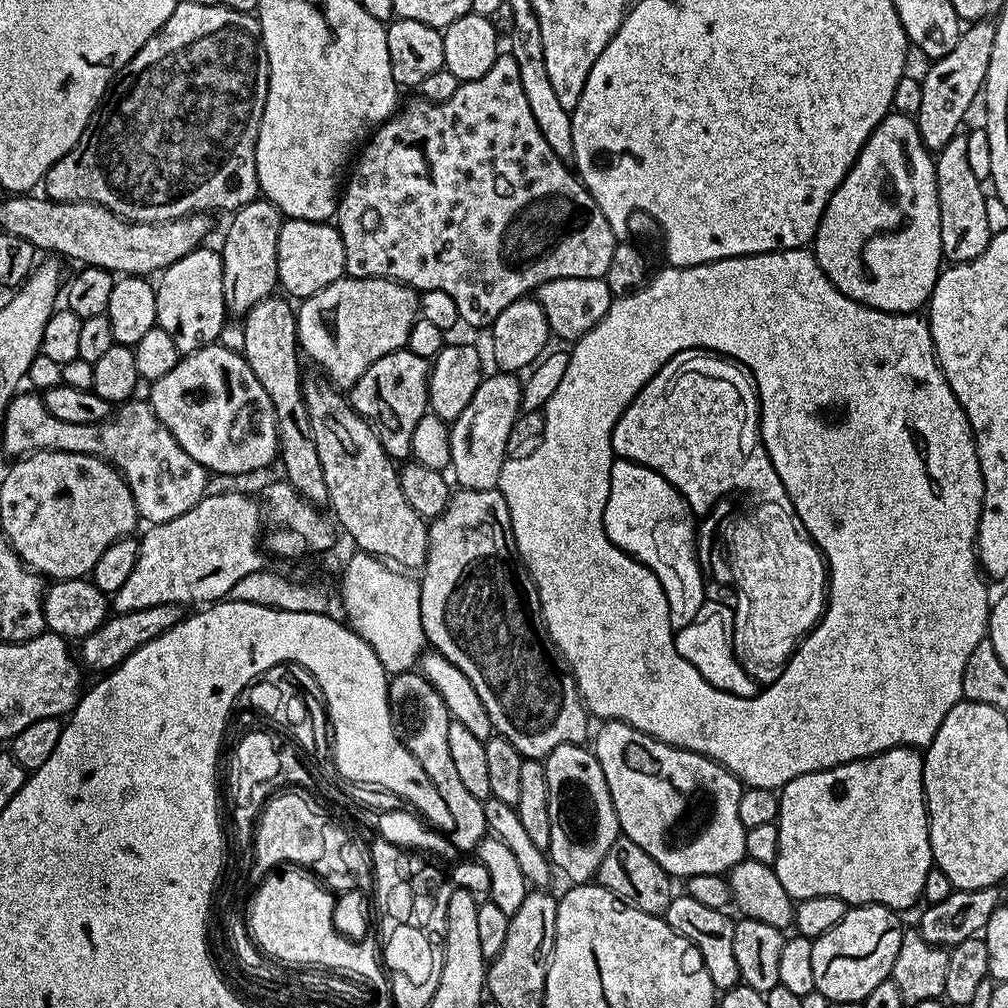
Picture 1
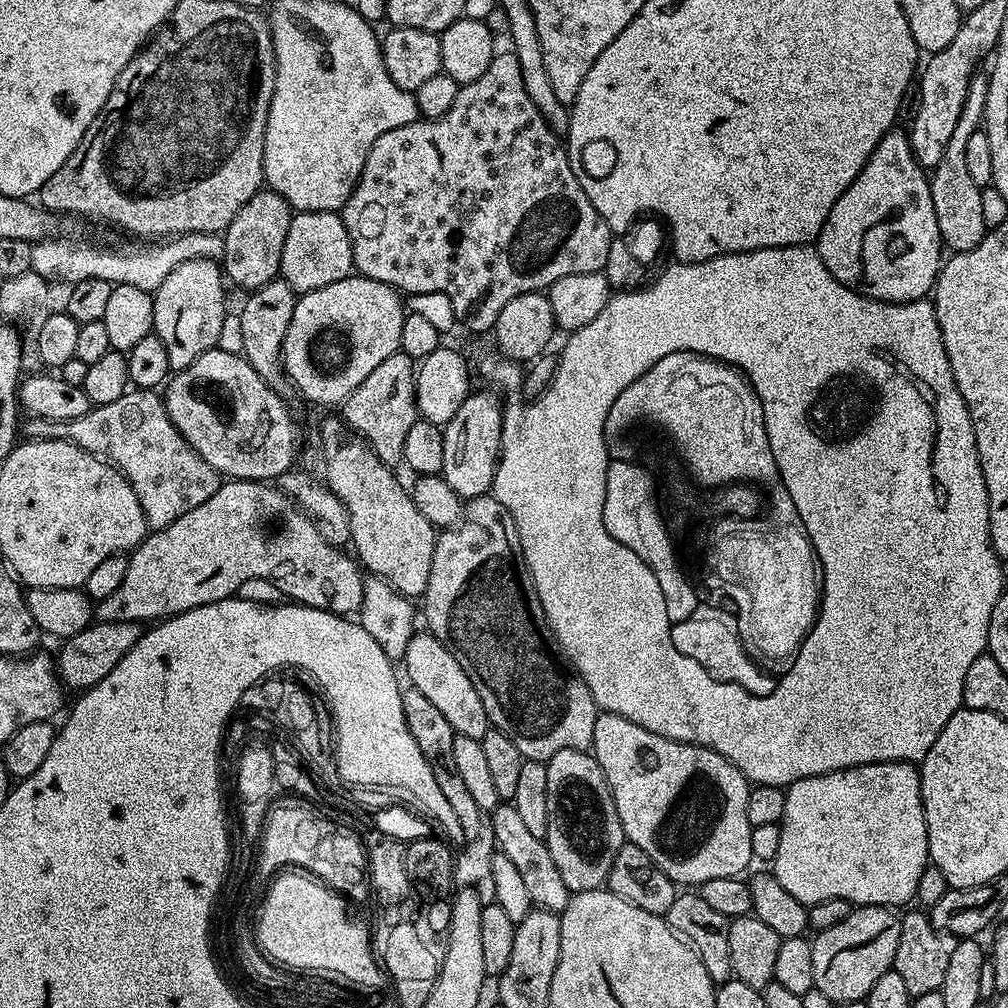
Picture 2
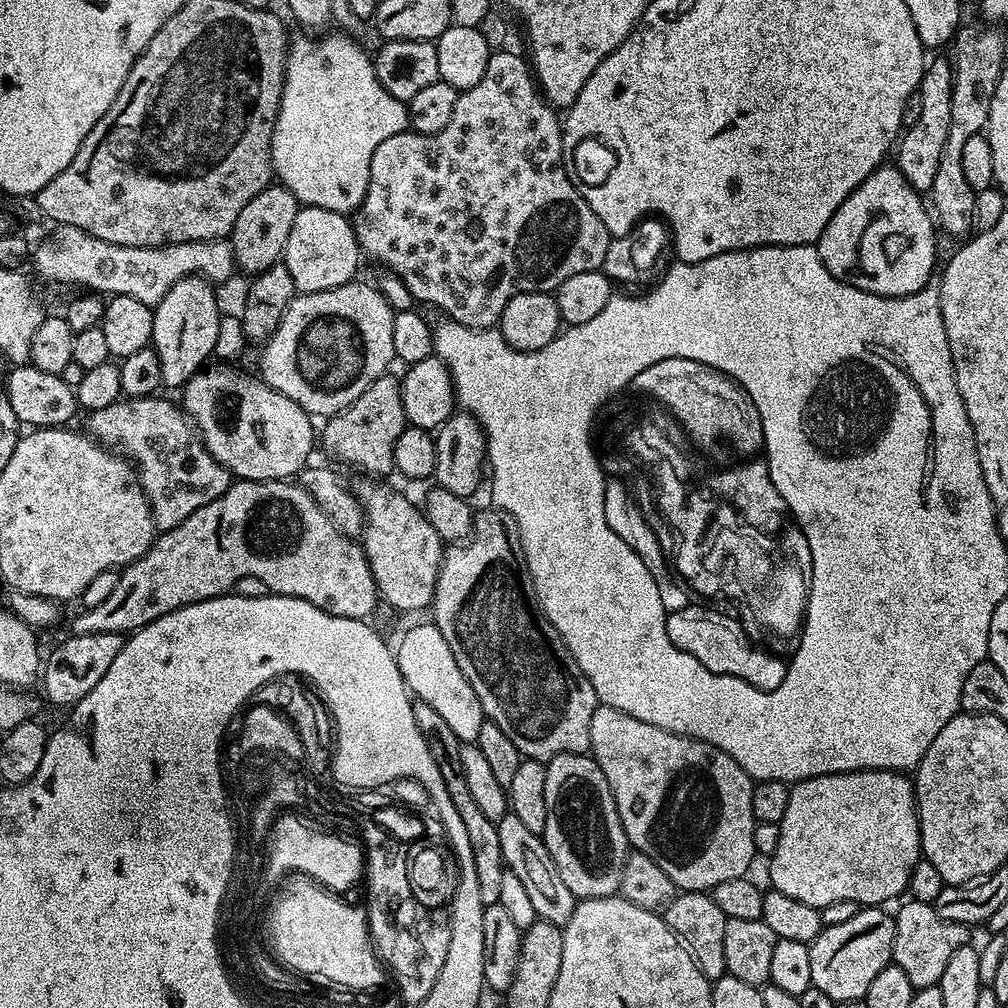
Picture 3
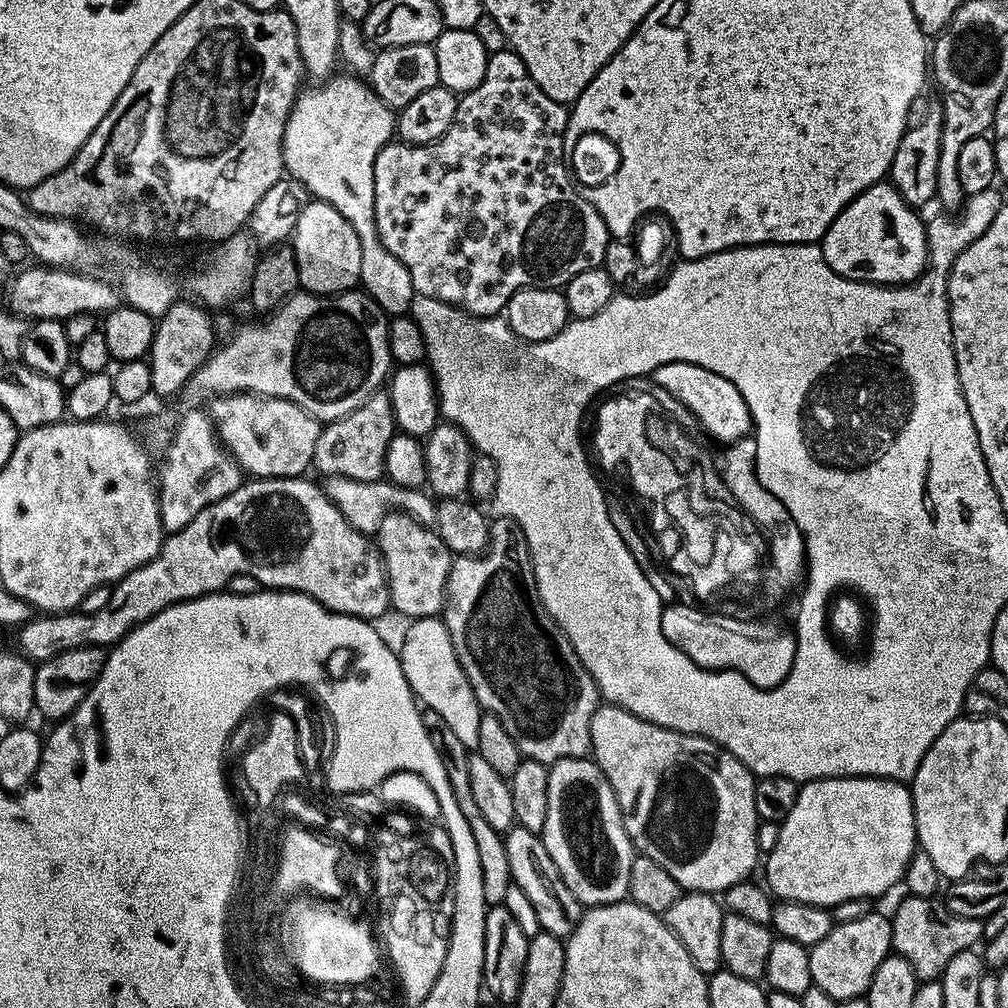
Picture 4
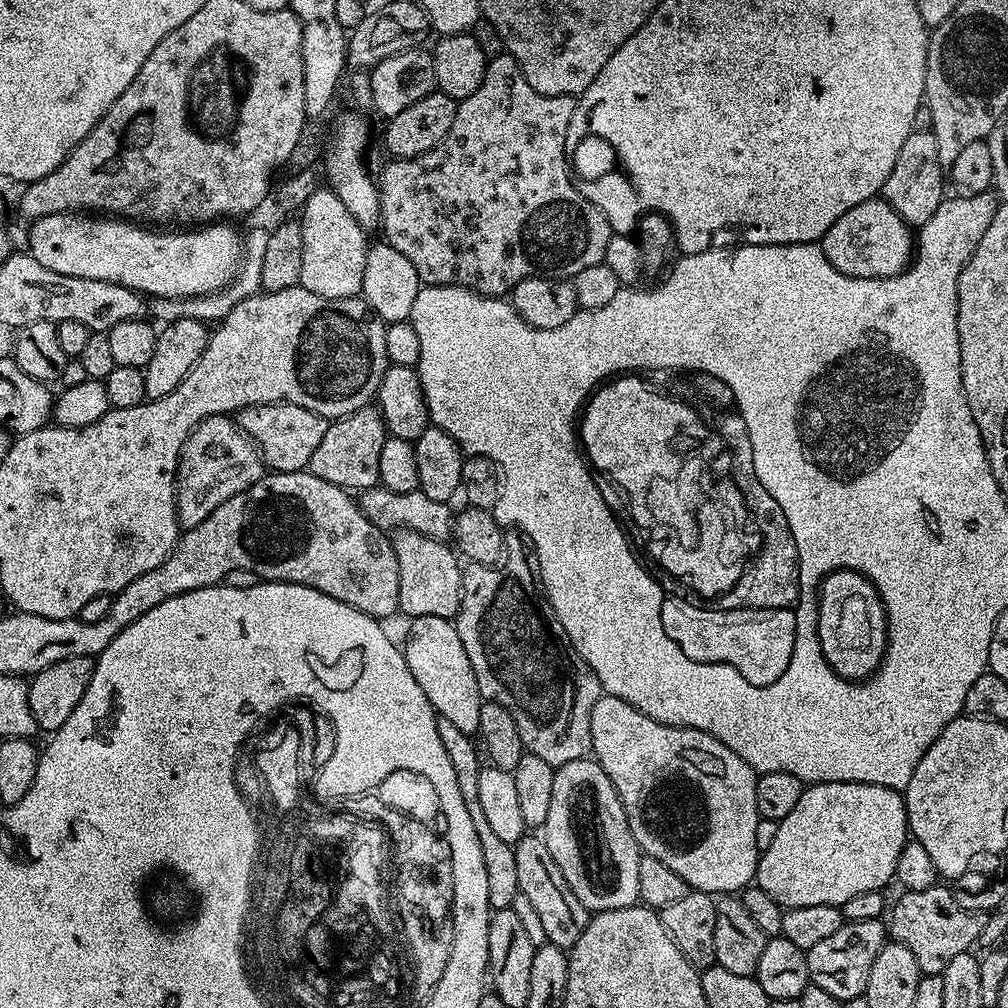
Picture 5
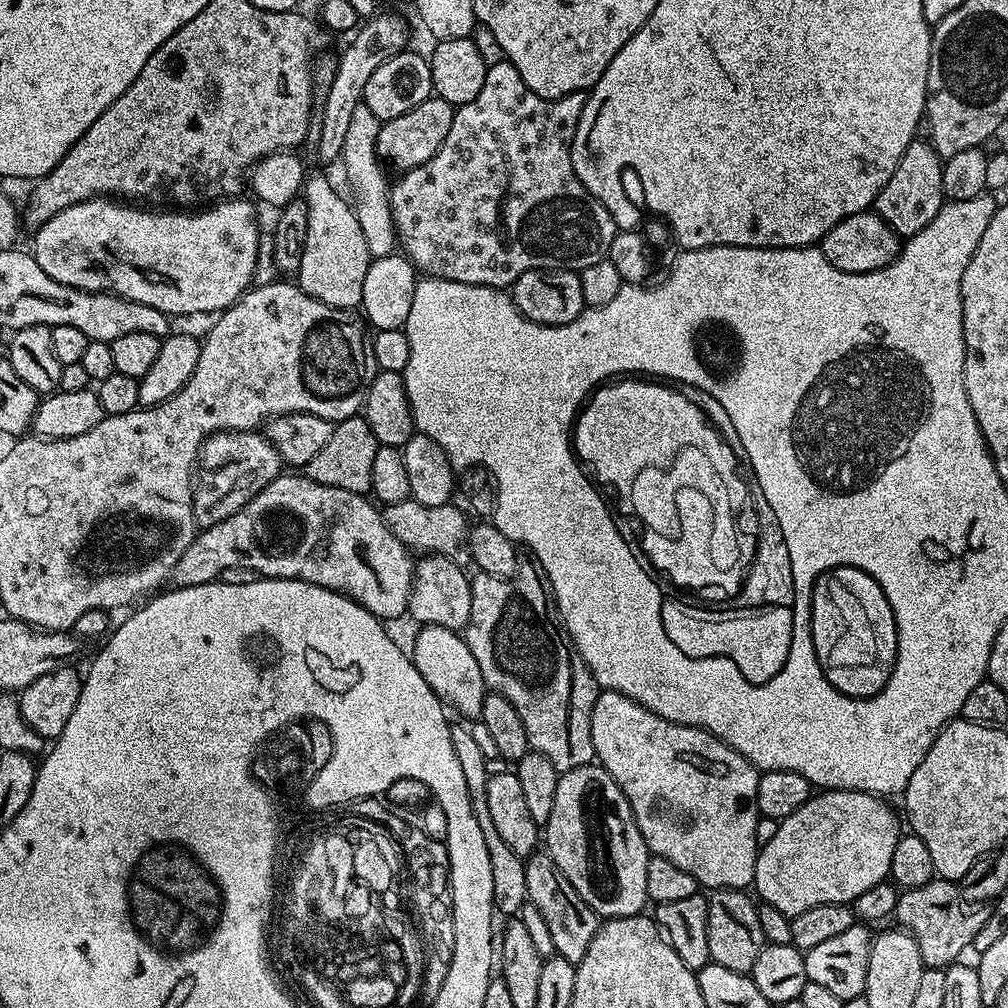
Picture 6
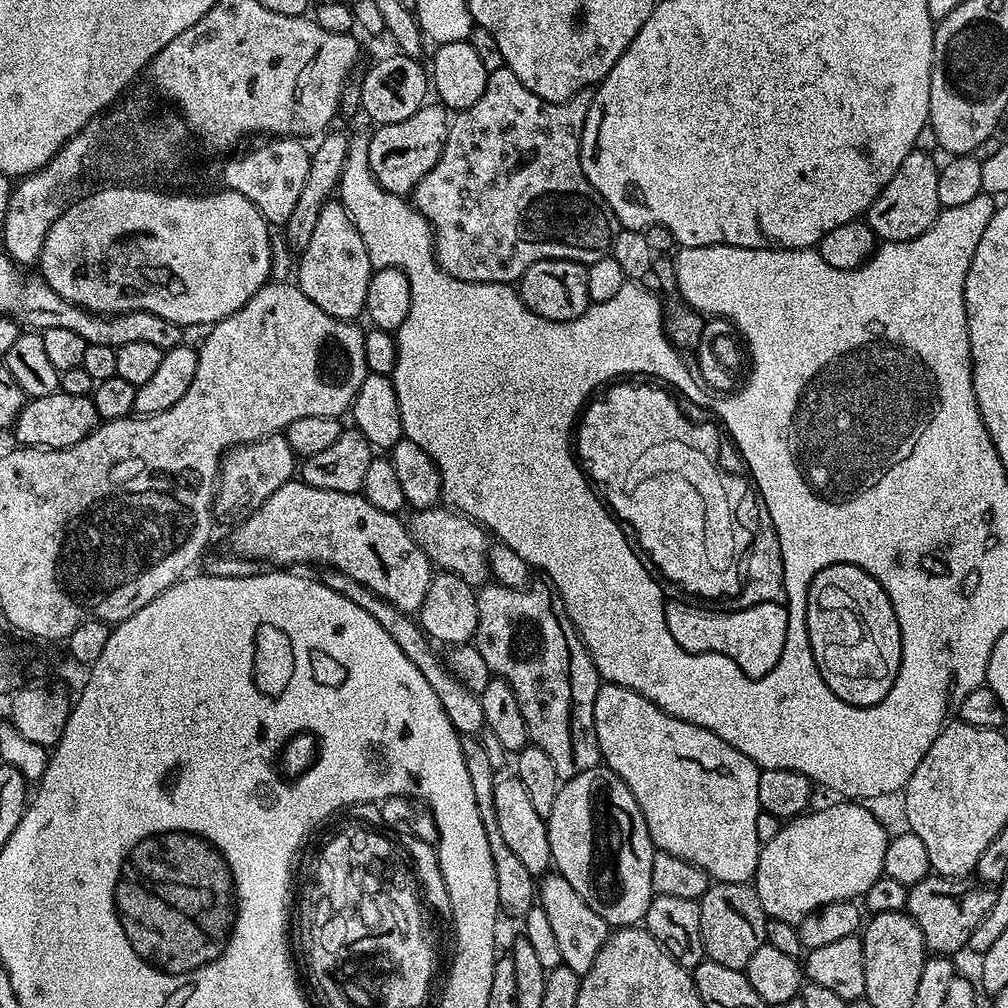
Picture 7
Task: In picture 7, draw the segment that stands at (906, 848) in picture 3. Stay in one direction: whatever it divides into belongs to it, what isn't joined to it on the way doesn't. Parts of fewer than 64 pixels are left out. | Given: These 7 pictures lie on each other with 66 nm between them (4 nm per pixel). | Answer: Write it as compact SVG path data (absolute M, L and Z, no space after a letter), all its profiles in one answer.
M836 802L829 808L809 810L794 820L787 821L760 849L754 887L762 902L762 910L769 920L781 920L798 925L806 914L818 910L835 900L856 900L863 897L874 882L884 875L886 846L890 832L880 825L880 820L871 812L871 807L860 802Z

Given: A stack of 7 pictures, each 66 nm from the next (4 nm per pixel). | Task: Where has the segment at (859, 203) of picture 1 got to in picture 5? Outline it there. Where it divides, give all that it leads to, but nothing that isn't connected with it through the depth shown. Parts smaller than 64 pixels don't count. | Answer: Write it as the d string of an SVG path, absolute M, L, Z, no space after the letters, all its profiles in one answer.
M877 198L854 206L854 210L846 210L826 230L822 247L830 266L850 278L890 278L911 265L914 232L884 199Z

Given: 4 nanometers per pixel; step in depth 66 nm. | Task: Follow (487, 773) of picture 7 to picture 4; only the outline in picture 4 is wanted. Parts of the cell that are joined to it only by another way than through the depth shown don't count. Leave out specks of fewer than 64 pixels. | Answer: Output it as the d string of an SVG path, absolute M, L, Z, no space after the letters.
M428 710L423 713L423 718L424 725L427 726L430 738L434 742L434 750L438 750L438 754L446 766L446 778L450 778L454 799L458 801L458 806L466 817L466 822L470 822L470 830L474 833L474 843L478 846L478 859L482 861L482 890L486 894L486 902L489 906L503 905L506 890L510 890L512 885L510 861L506 858L503 835L496 832L494 826L486 823L486 818L482 818L478 806L474 803L474 793L470 791L470 766L468 765L470 752L464 748L461 739L450 730L450 726L446 724L441 714Z

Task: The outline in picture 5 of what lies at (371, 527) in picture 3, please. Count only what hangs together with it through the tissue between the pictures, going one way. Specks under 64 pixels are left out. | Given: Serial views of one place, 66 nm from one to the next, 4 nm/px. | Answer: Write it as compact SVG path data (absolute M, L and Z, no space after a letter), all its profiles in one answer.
M412 530L397 531L391 542L398 558L399 611L405 612L408 618L438 615L452 620L460 608L460 591L464 581L457 553L445 541L426 538Z

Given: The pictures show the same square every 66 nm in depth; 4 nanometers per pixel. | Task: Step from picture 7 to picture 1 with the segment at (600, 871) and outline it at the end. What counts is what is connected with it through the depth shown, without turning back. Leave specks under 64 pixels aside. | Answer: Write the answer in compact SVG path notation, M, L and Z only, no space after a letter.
M563 744L544 757L546 790L550 798L550 846L546 849L557 873L572 884L586 884L595 877L602 858L621 836L618 814L606 786L606 774L598 766L591 747Z

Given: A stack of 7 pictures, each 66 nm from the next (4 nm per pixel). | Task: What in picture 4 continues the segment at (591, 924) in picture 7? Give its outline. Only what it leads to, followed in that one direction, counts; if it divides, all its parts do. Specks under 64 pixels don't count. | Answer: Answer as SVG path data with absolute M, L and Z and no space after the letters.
M514 826L503 833L506 846L506 858L510 861L512 883L517 884L530 898L530 906L534 906L534 914L538 914L541 929L555 936L566 938L576 927L582 915L582 905L578 898L562 882L558 874L558 866L554 866L554 858L546 850L543 839L537 833Z

